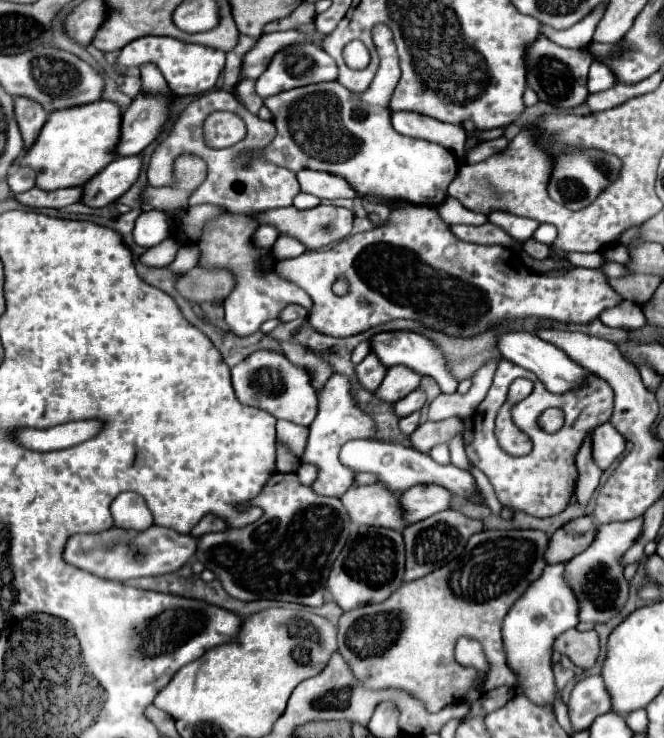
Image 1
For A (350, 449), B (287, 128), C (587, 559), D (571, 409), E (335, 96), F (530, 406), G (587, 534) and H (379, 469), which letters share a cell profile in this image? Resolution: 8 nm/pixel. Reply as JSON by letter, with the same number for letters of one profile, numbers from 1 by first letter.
{"A":1,"B":2,"C":3,"D":4,"E":2,"F":4,"G":5,"H":1}

